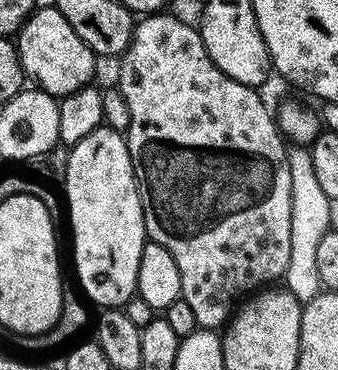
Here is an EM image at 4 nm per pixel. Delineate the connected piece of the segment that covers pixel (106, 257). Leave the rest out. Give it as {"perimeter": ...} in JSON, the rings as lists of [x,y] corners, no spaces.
{"perimeter":[[[107,126],[95,128],[90,134],[86,134],[86,138],[82,138],[82,142],[71,145],[69,152],[72,153],[69,154],[68,165],[64,168],[63,195],[66,197],[66,220],[69,225],[72,223],[72,256],[76,259],[77,276],[75,279],[93,305],[100,304],[101,309],[123,309],[137,295],[138,262],[142,262],[142,250],[146,243],[144,211],[125,133]]]}

